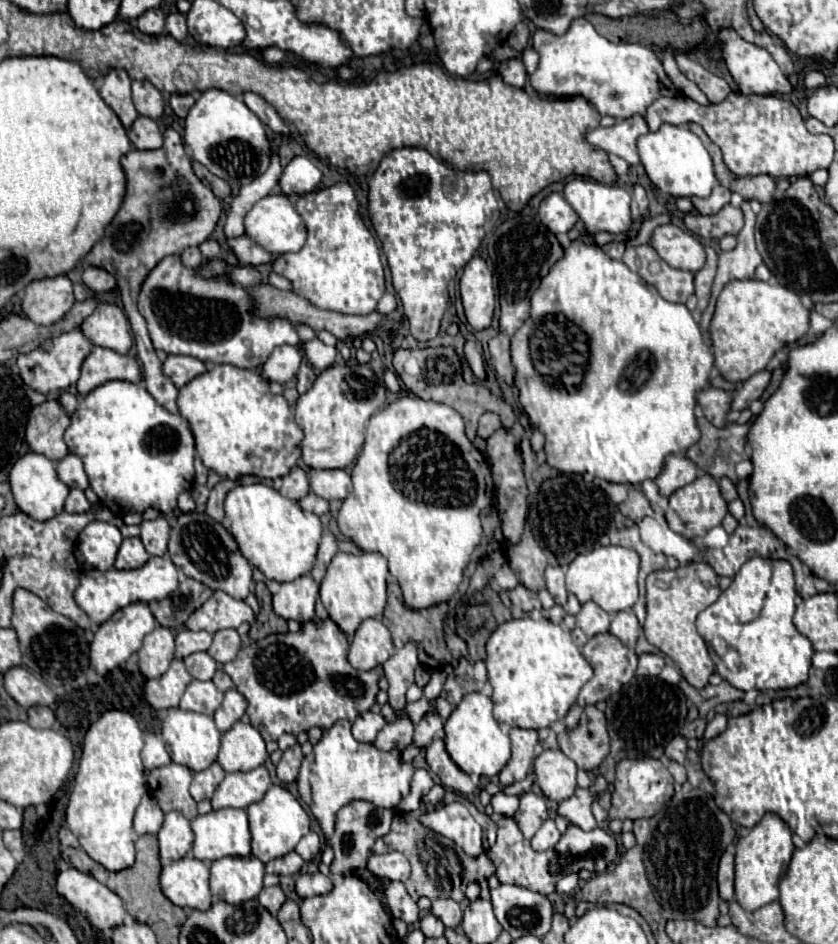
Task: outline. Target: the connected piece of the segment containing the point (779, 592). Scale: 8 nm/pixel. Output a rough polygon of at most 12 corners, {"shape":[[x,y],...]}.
{"shape":[[755,556],[697,616],[739,690],[807,682],[795,578]]}

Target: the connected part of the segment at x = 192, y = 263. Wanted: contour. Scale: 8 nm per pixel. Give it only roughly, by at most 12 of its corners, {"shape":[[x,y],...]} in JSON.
{"shape":[[199,248],[181,254],[185,268],[197,268],[203,262]]}

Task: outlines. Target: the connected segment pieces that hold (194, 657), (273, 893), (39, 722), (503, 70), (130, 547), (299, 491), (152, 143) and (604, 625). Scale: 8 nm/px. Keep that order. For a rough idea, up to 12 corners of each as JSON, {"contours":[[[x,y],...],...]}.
{"contours":[[[207,652],[183,658],[189,674],[197,680],[211,680],[217,662]],[[281,886],[263,888],[259,902],[277,916],[285,902]],[[47,706],[27,710],[33,728],[51,728],[55,714]],[[521,60],[497,64],[501,78],[523,88],[527,72]],[[125,538],[117,570],[143,566],[151,556],[139,538]],[[301,468],[283,476],[279,490],[289,500],[309,494],[309,480]],[[139,116],[127,134],[137,150],[163,144],[157,122]],[[595,602],[581,606],[577,628],[593,638],[609,632],[611,614]]]}

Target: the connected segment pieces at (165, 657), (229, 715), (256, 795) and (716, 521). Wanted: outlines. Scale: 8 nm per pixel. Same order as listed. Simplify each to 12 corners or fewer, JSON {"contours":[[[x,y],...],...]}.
{"contours":[[[157,626],[143,640],[139,668],[159,678],[175,654],[173,634]],[[227,690],[213,714],[215,726],[227,732],[247,710],[245,696]],[[265,766],[225,774],[213,808],[247,808],[269,790]],[[701,474],[669,496],[669,528],[689,542],[727,514],[715,478]]]}

